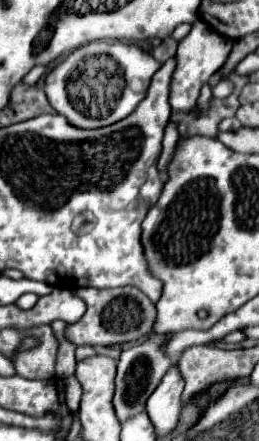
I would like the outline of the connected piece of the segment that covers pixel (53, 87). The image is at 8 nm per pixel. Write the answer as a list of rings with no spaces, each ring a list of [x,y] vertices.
[[[94,40],[64,56],[44,78],[44,92],[52,108],[78,128],[100,128],[126,118],[144,98],[146,88],[160,68],[148,52],[120,40]]]

